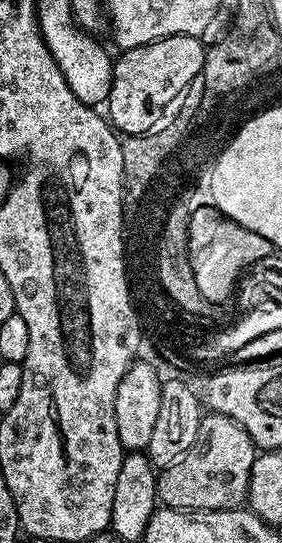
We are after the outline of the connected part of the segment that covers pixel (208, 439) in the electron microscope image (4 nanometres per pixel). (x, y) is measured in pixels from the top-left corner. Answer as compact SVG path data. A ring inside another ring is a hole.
M220 412L204 415L199 422L197 438L193 446L177 462L162 469L157 476L157 500L165 508L183 508L187 512L201 510L221 510L222 508L238 508L246 501L253 462L257 449L249 434L233 418L223 416Z

